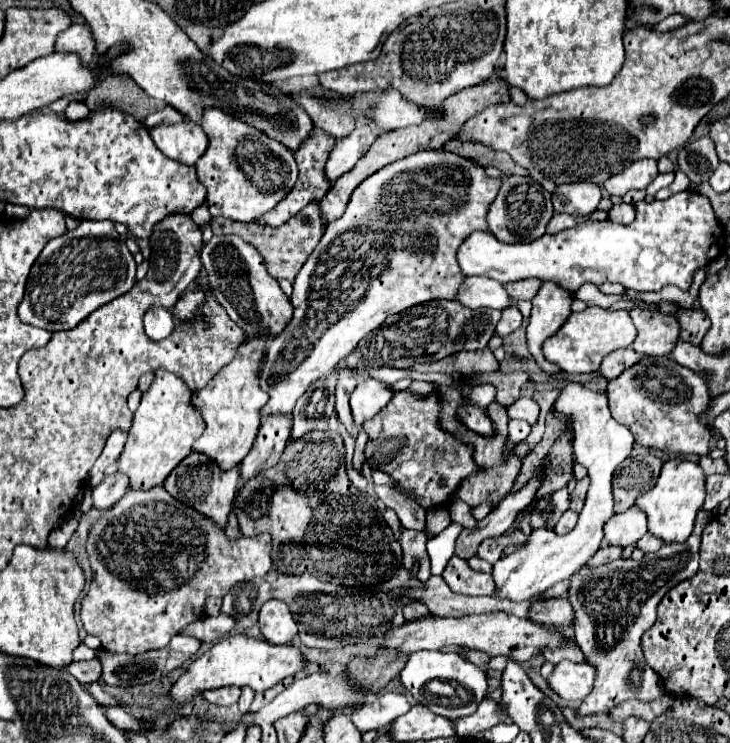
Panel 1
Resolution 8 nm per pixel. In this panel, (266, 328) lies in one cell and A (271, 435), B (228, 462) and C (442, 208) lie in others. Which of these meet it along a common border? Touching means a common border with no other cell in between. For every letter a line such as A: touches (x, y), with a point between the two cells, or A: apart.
A: apart
B: touches (259, 336)
C: touches (287, 323)

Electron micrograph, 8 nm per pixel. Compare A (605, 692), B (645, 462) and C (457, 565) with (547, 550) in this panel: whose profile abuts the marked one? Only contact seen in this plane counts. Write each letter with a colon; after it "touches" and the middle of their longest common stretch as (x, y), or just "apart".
A: touches (577, 572)
B: touches (611, 484)
C: touches (494, 583)

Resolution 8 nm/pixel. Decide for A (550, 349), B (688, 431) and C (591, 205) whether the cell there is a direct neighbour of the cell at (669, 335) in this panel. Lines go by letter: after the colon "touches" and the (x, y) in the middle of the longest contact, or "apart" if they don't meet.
A: touches (635, 327)
B: touches (657, 356)
C: apart

